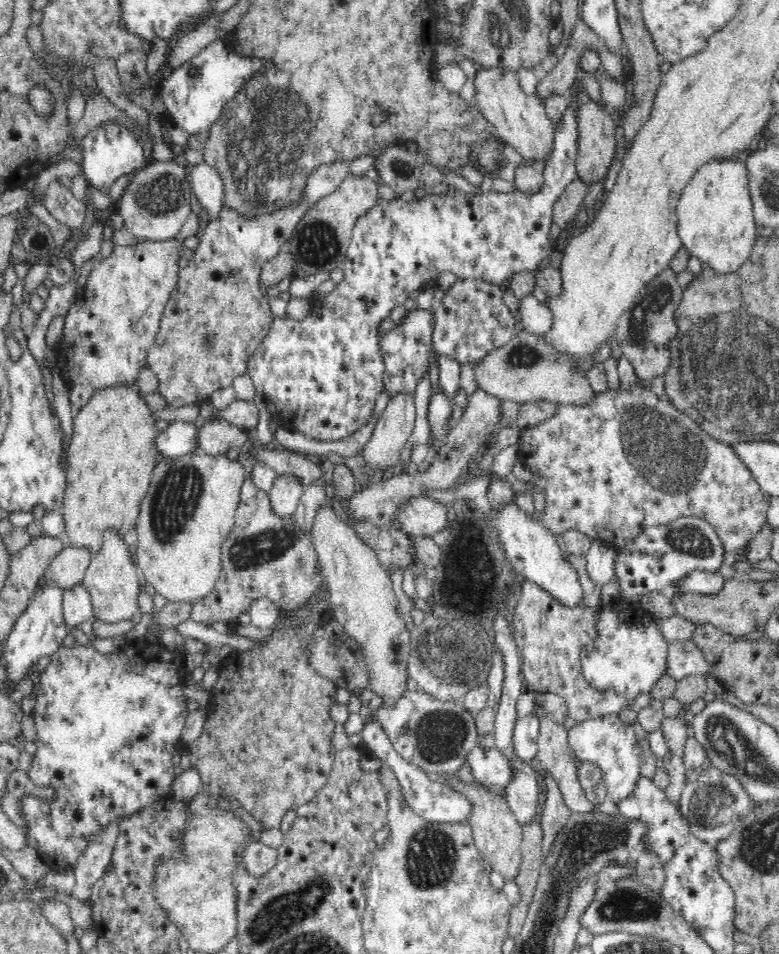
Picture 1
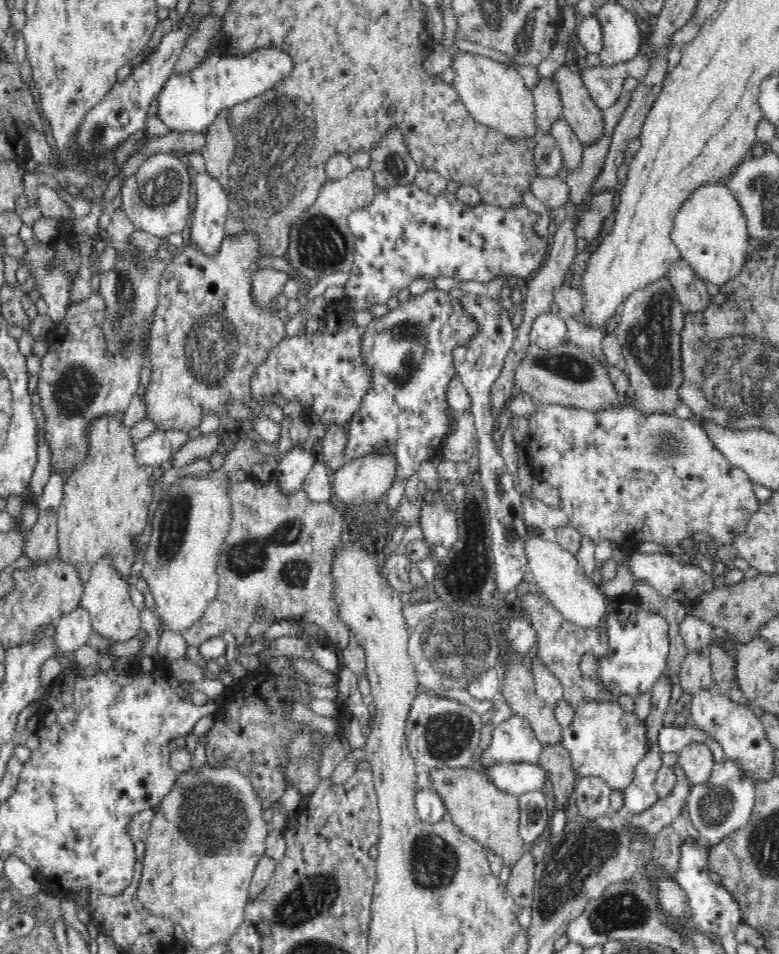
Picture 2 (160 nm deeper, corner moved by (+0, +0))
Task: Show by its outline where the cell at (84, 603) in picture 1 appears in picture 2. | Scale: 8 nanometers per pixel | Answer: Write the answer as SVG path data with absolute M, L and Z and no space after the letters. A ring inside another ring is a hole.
M78 606L74 612L63 614L56 622L56 643L58 655L62 652L76 652L88 637L94 634L92 619L84 607Z

